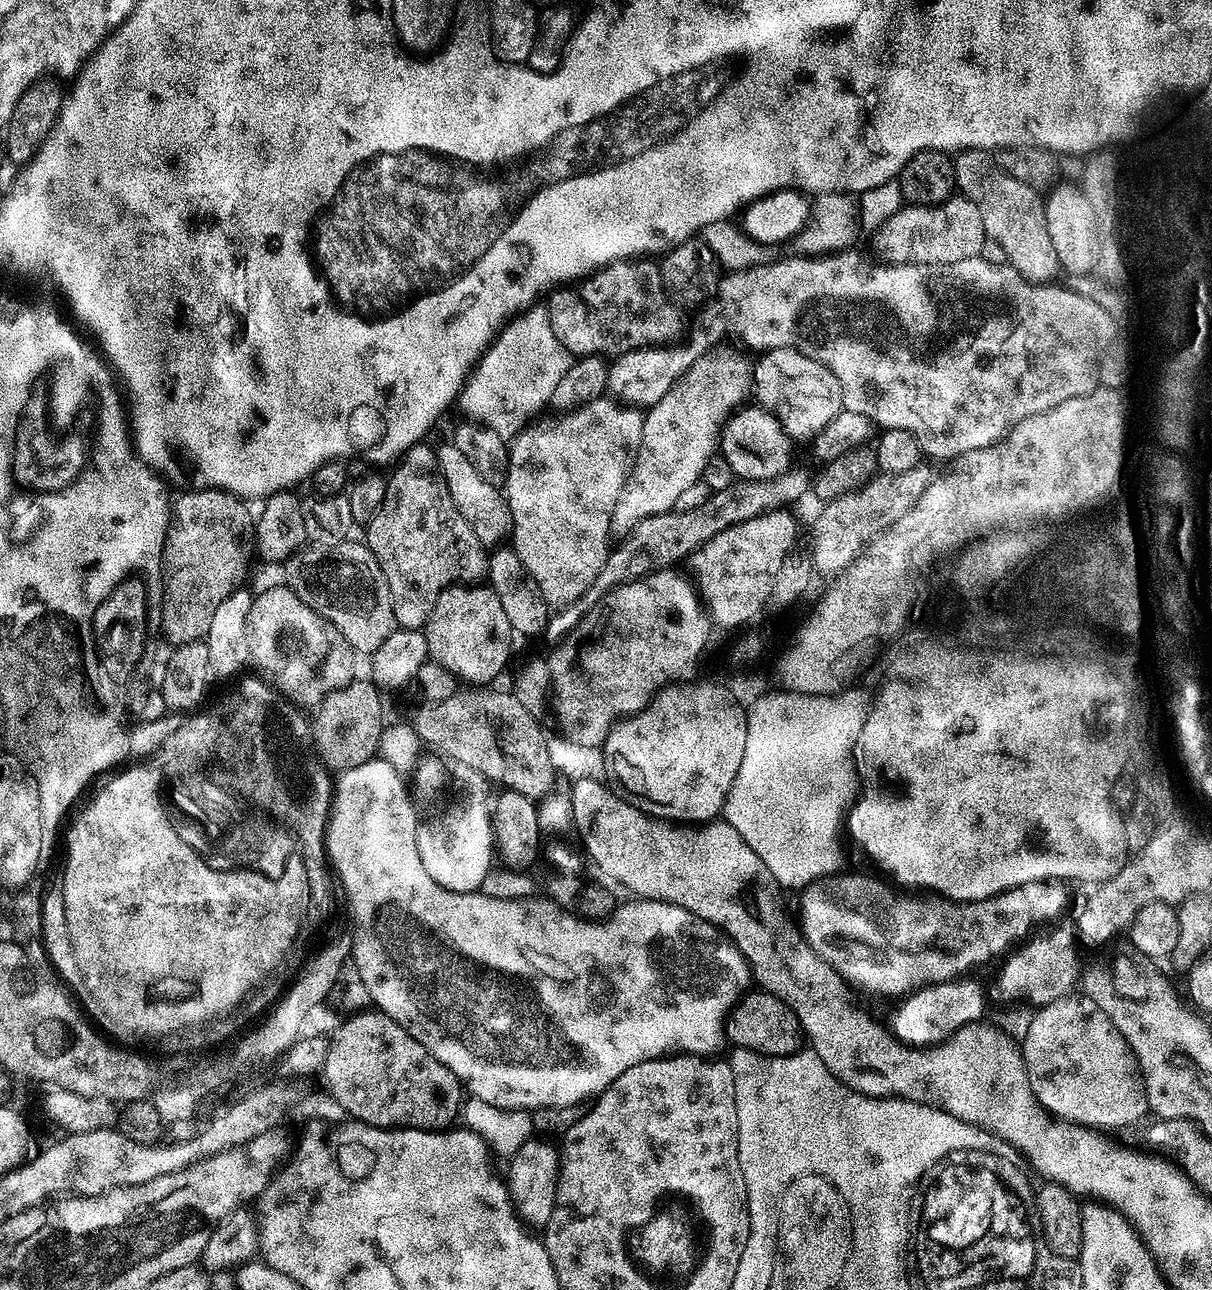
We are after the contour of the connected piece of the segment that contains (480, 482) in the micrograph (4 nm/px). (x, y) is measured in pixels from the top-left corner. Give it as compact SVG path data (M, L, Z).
M445 442L436 448L436 457L442 478L446 478L446 486L450 489L450 498L454 498L454 506L458 506L458 514L470 522L470 530L474 530L477 545L488 547L488 550L503 545L512 531L512 515L508 498L497 485L486 482L478 469L470 463L470 458L458 450L458 446Z

